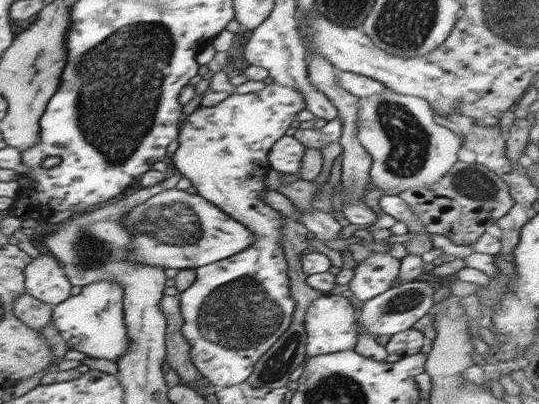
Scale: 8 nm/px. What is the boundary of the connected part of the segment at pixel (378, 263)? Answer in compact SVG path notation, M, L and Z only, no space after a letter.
M389 252L376 253L357 264L355 277L348 284L356 300L365 302L388 291L399 276L400 259Z

